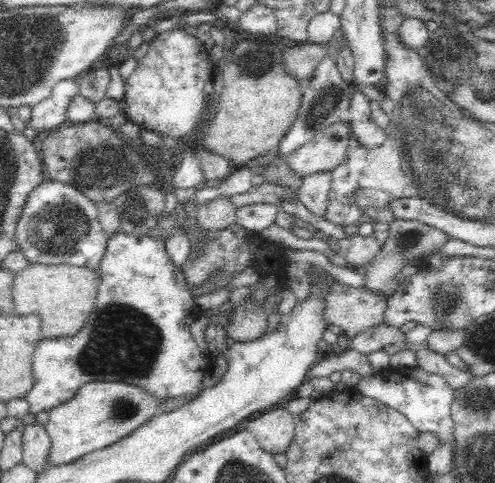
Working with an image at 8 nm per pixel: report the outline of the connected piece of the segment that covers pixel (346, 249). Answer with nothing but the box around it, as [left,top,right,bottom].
[339,233,381,271]

